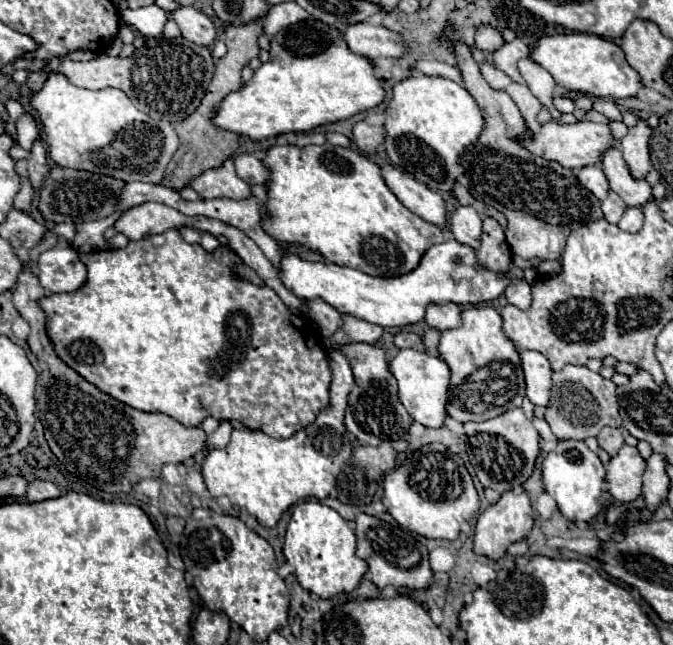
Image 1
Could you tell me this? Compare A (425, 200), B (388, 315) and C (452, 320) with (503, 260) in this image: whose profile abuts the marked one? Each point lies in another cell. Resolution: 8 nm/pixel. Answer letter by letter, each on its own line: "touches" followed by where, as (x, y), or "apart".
A: apart
B: touches (487, 267)
C: apart

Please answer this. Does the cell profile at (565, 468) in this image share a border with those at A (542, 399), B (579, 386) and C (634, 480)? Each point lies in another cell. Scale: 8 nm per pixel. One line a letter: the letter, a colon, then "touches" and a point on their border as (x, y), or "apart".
A: apart
B: touches (572, 439)
C: touches (605, 477)

